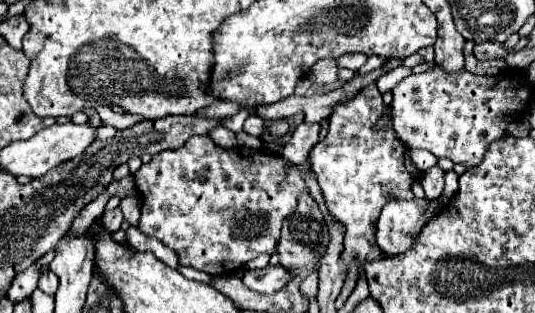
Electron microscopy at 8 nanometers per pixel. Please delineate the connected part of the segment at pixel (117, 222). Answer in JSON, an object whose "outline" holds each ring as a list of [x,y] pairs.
{"outline":[[[115,208],[115,210],[105,210],[103,216],[101,216],[101,222],[103,222],[103,226],[105,226],[109,232],[115,232],[115,230],[121,228],[123,214],[121,214],[119,208]]]}

